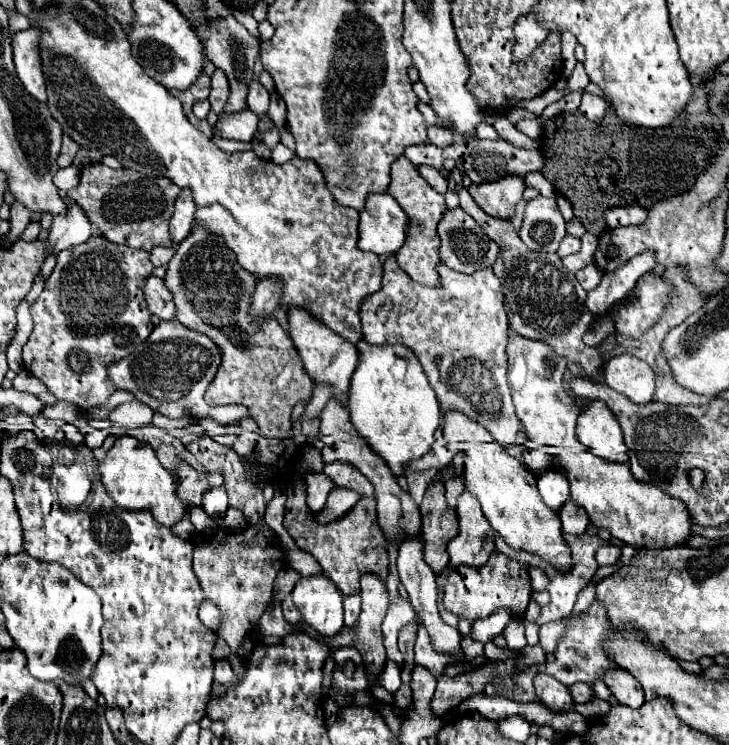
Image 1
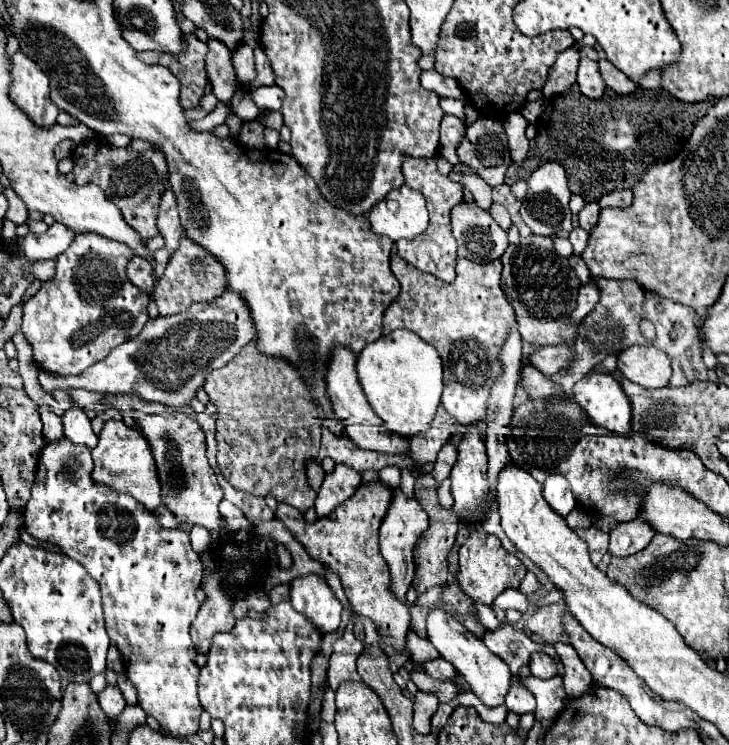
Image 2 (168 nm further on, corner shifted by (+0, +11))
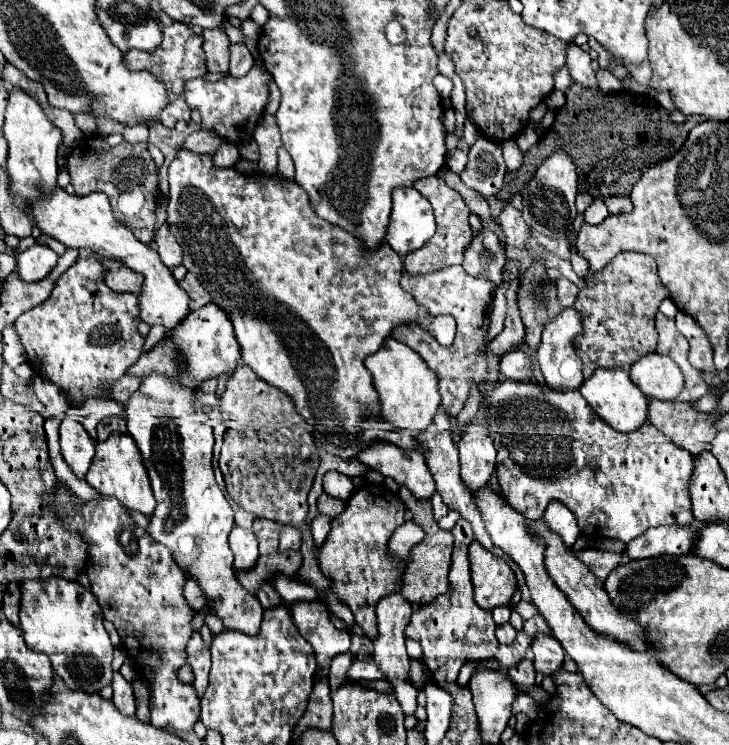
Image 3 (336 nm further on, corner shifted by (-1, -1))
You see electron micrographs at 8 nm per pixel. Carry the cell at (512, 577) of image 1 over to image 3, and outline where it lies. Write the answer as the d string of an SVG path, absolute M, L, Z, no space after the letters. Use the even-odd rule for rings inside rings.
M471 542L469 546L469 564L475 602L483 610L507 606L517 592L517 578L511 566L503 558L491 554L479 542Z

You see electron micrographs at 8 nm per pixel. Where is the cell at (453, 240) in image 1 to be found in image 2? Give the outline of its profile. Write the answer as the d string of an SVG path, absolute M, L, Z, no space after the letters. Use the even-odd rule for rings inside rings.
M462 202L452 208L452 232L458 242L458 256L478 264L500 258L508 248L506 232L476 204Z

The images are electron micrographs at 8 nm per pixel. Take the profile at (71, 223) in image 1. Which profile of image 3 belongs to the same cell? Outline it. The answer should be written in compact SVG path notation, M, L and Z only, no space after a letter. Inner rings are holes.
M31 246L17 258L17 272L25 282L35 282L45 278L53 266L57 266L59 254L47 246Z

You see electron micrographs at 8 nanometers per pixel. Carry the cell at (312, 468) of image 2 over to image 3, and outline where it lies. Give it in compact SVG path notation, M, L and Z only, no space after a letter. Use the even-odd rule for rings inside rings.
M323 492L323 494L319 496L319 500L317 500L317 508L319 508L321 514L327 514L327 516L335 518L335 516L339 516L339 514L345 510L345 502L339 500L339 498L329 496L327 492Z

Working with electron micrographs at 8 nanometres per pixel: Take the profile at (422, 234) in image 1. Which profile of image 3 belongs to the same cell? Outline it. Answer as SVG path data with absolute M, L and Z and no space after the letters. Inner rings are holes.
M439 176L417 180L413 186L415 186L415 190L419 190L431 202L433 212L435 212L435 220L437 220L437 232L435 232L435 236L423 248L413 250L413 252L409 252L405 256L405 270L409 274L431 274L431 272L443 270L447 266L461 264L461 260L463 260L463 248L473 238L473 230L471 230L469 220L467 220L469 208L465 204L465 200L461 198L459 192L455 192L453 188L449 188L445 184L445 180L439 178Z

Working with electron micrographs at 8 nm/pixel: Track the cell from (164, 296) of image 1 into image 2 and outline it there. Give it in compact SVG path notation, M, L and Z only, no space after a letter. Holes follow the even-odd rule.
M134 256L130 262L128 262L128 268L126 268L126 276L132 284L136 284L138 288L142 288L146 294L152 294L154 290L154 276L152 276L152 266L148 260L140 258L140 256Z

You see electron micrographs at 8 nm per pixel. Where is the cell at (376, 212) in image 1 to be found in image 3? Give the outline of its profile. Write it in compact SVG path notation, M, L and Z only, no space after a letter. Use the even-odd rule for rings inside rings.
M397 188L393 192L391 222L385 242L393 246L399 256L421 248L435 234L435 218L429 200L415 188Z

